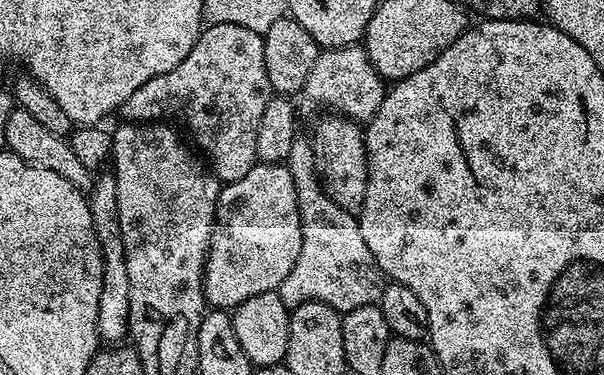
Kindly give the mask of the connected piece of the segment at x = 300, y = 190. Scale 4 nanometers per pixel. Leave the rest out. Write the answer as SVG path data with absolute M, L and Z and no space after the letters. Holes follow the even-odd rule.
M295 140L286 164L294 179L294 191L298 199L302 251L298 255L298 263L294 263L290 275L286 275L280 284L280 298L289 307L304 301L321 301L341 314L379 302L382 274L374 255L370 255L370 247L366 247L366 242L362 240L359 220L353 214L342 211L342 207L320 199L324 197L324 192L316 175L311 140ZM308 197L317 197L320 201L308 201Z

